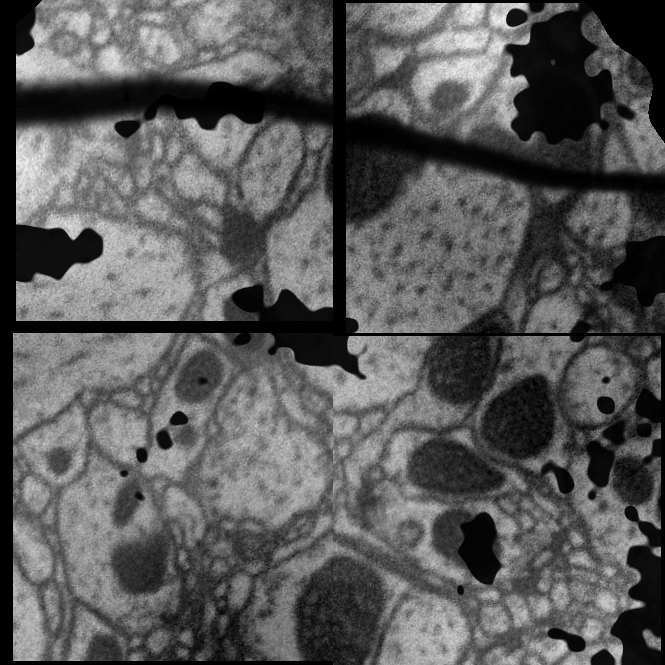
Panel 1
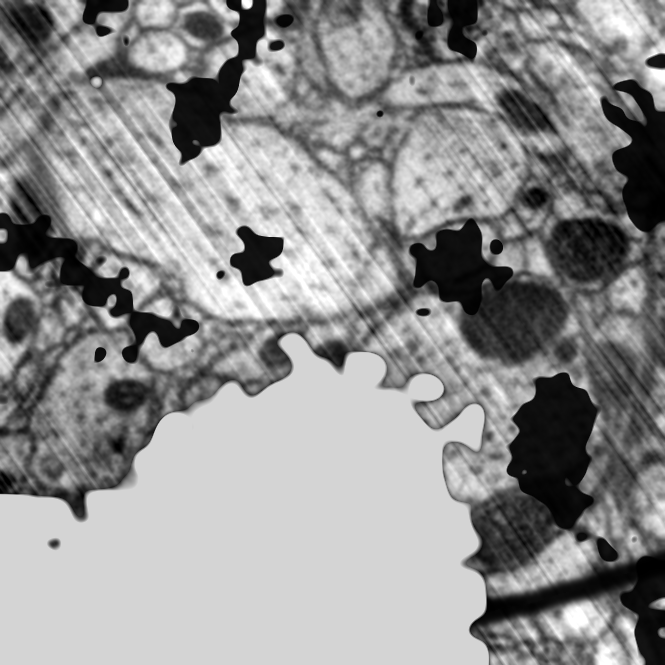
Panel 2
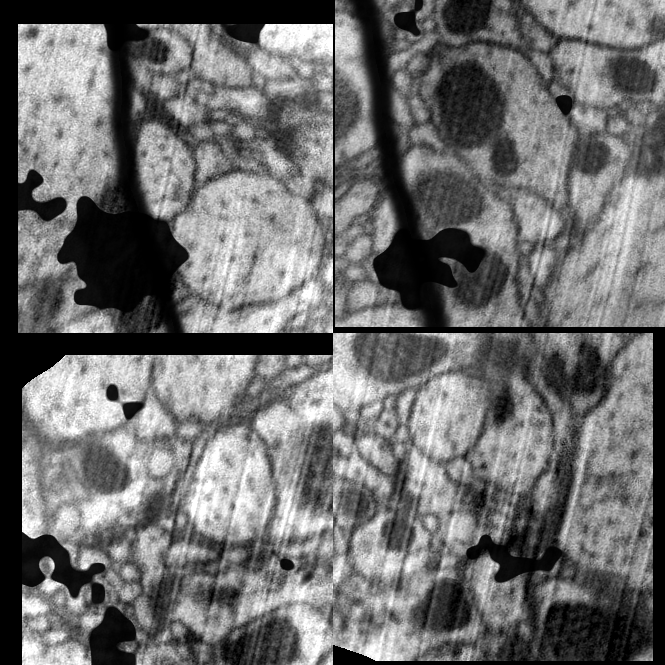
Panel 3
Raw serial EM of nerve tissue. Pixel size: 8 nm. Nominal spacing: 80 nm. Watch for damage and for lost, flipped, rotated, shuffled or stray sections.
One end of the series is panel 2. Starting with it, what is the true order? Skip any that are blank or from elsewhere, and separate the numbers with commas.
2, 1, 3

